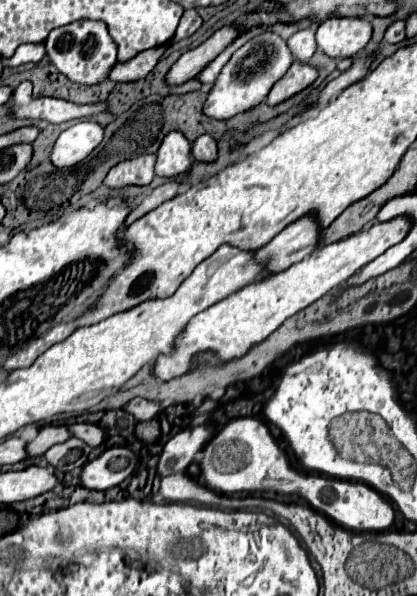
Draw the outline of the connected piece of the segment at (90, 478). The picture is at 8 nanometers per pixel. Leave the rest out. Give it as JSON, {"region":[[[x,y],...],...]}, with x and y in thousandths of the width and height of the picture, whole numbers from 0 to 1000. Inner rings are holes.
{"region":[[[283,747],[211,775],[192,795],[192,812],[216,822],[259,822],[297,809],[331,779],[331,765],[307,748]]]}

